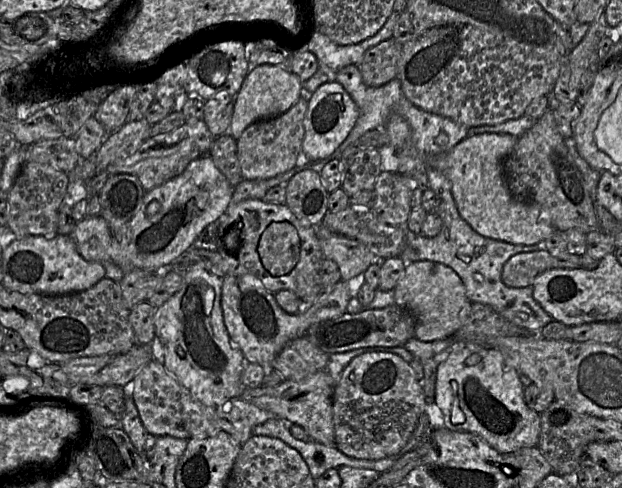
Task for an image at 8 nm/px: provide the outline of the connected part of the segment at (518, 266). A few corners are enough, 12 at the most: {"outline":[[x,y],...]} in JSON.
{"outline":[[519,253],[503,266],[512,288],[533,286],[549,269],[581,267],[580,255]]}

